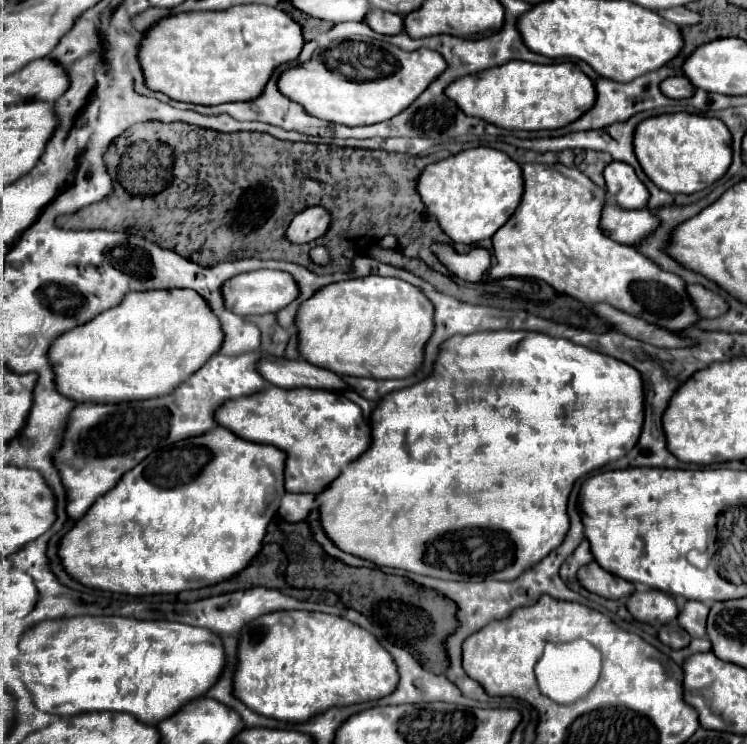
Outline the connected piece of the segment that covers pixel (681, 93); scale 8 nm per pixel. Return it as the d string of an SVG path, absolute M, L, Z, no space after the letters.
M667 77L659 87L661 87L663 95L667 95L671 99L687 99L695 91L695 87L691 85L691 81L687 77Z

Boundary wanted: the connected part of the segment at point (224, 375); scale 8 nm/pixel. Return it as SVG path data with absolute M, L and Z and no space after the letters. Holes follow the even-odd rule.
M259 351L235 357L213 355L199 371L195 371L195 375L185 379L169 395L123 401L117 405L77 403L65 423L59 449L53 453L53 463L67 491L69 519L81 519L101 495L117 485L123 473L147 457L147 449L155 449L163 443L175 443L187 435L207 433L217 425L213 413L221 403L259 391L265 385L263 377L255 369L259 359ZM73 417L85 417L85 421L73 421Z

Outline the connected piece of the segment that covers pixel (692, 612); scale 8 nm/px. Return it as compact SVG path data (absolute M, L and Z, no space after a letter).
M685 601L685 605L679 611L679 625L691 635L691 637L705 637L705 621L707 621L709 607L701 601Z

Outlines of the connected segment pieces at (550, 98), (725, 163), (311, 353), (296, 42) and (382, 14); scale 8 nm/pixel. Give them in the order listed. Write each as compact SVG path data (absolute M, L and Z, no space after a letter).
M507 61L505 65L455 79L445 87L445 95L457 103L465 115L479 117L503 129L557 129L583 115L595 103L593 81L575 63L535 65L527 61Z
M665 113L643 119L635 129L633 151L645 175L667 193L695 193L713 185L731 165L731 133L721 119Z
M359 277L339 283L331 283L311 299L307 299L295 315L299 355L323 369L329 369L337 375L367 377L367 371L373 379L397 379L415 371L423 363L423 349L427 339L433 333L433 305L425 299L423 291L393 277Z
M235 5L227 11L189 11L155 21L139 43L139 65L149 89L163 91L175 101L219 105L229 101L249 101L261 95L271 71L299 57L303 47L301 27L279 7Z
M371 9L367 13L365 23L375 33L381 33L381 35L395 35L395 33L401 33L403 31L403 17L401 15L395 15L395 13L389 13L389 11Z

